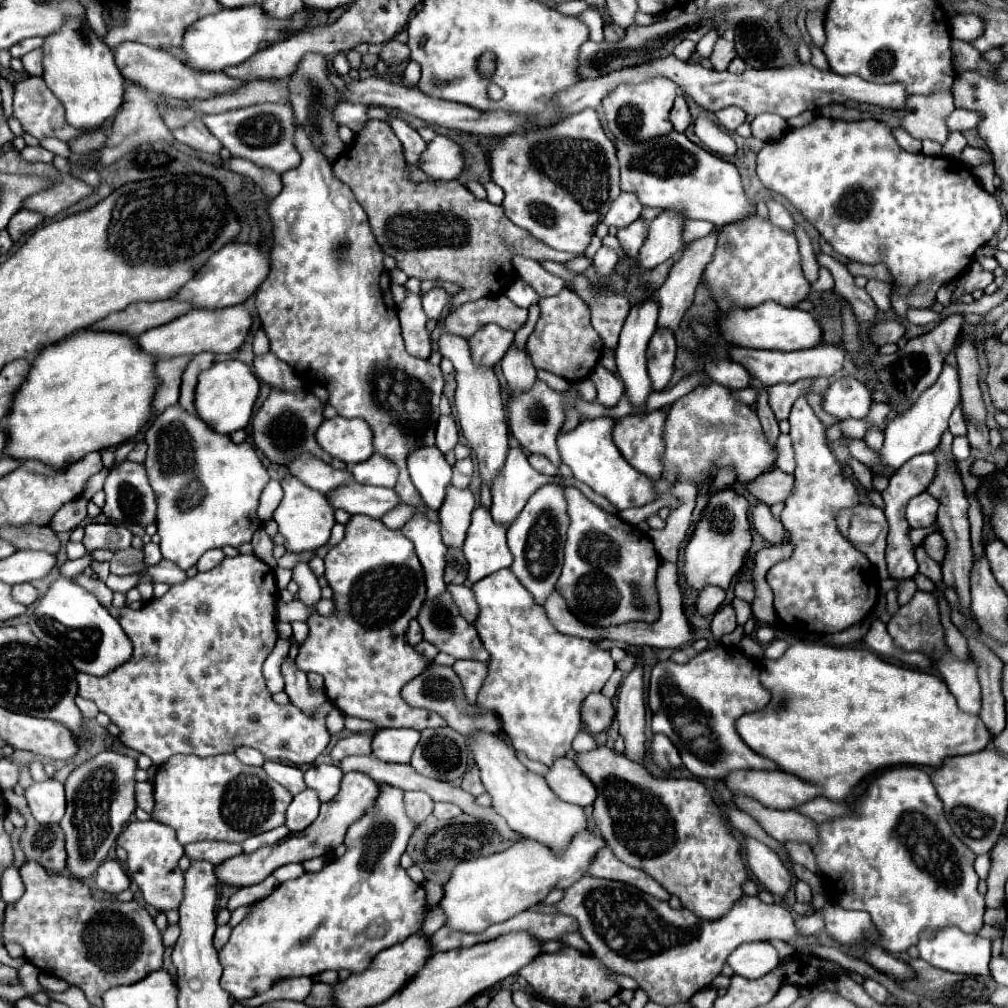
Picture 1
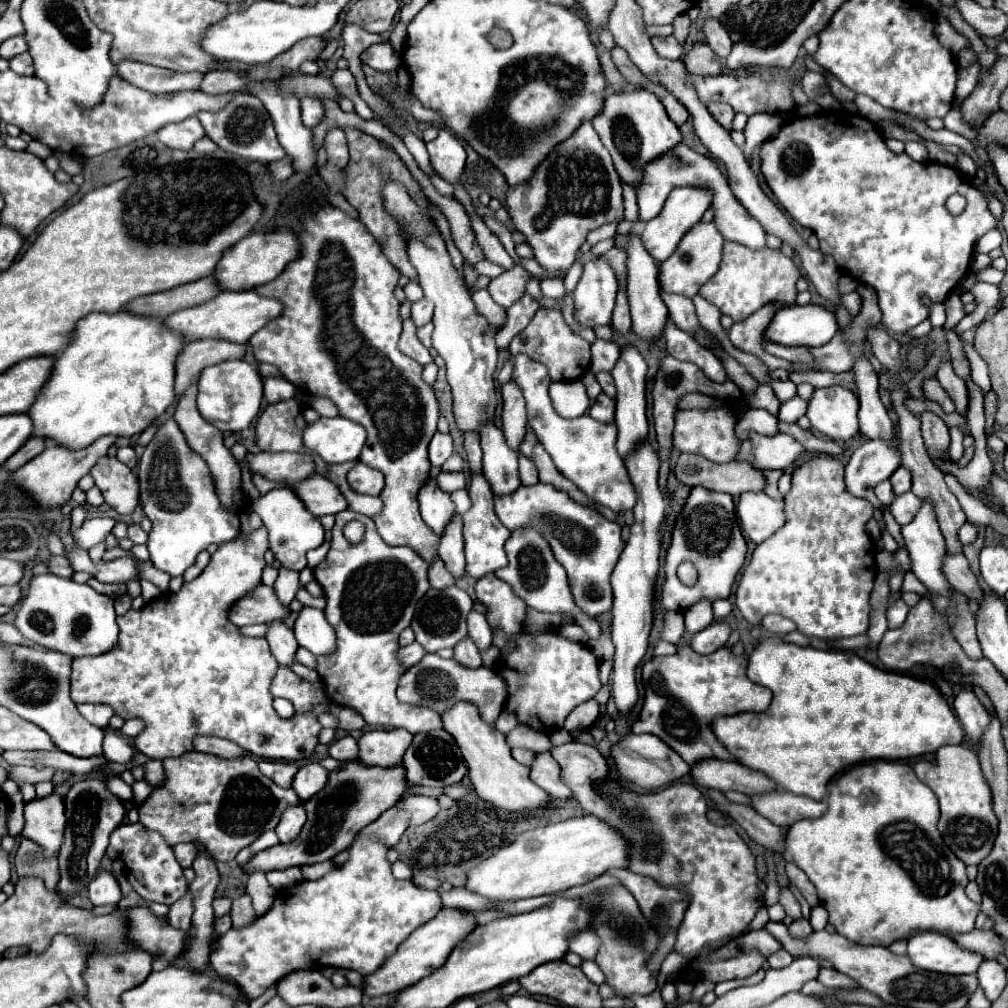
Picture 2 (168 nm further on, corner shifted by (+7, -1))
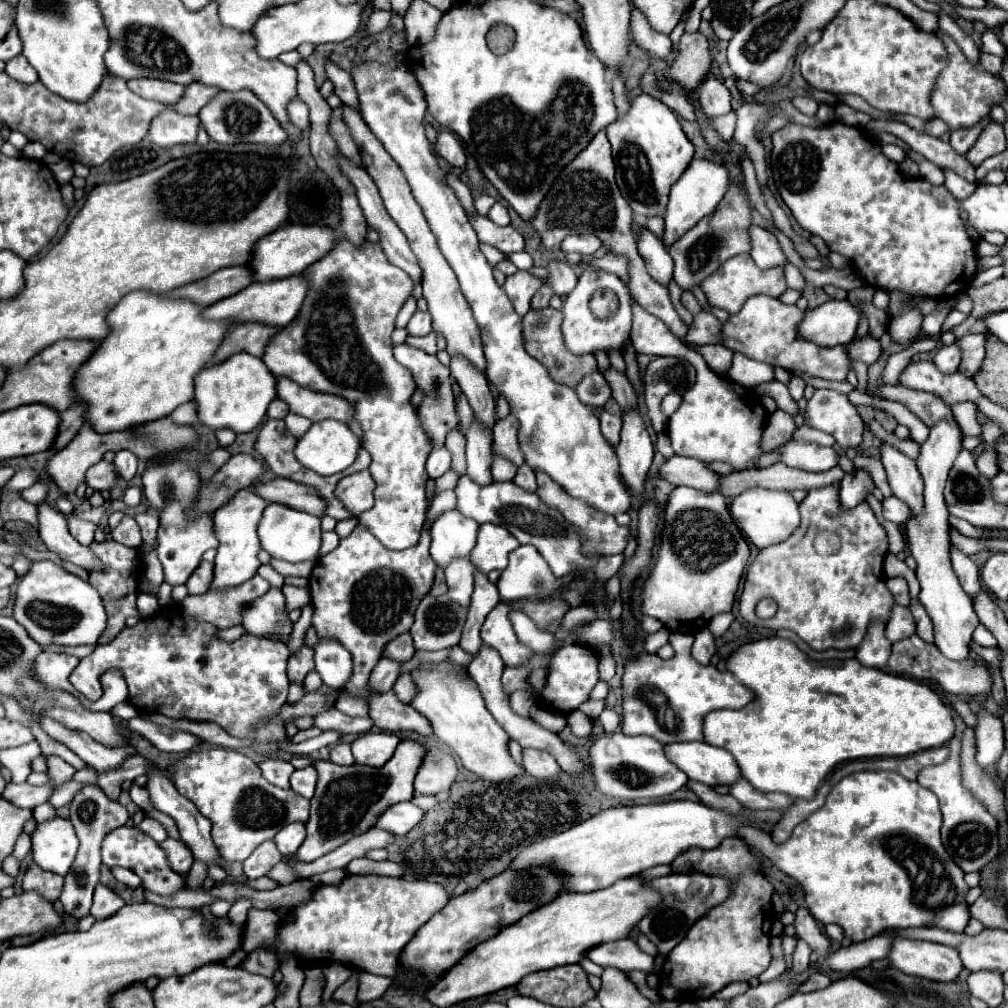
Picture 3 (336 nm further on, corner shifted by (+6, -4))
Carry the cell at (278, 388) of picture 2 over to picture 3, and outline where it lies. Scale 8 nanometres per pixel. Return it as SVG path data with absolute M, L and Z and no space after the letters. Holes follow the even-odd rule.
M274 398L274 400L270 402L270 406L268 406L268 416L270 416L270 418L284 418L288 412L290 412L290 410L288 410L286 402L280 400L280 398Z

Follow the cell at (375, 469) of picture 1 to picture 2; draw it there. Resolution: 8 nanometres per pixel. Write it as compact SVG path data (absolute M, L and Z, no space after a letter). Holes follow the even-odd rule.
M361 461L347 473L347 481L349 481L349 487L361 495L379 495L383 489L381 471L371 469Z

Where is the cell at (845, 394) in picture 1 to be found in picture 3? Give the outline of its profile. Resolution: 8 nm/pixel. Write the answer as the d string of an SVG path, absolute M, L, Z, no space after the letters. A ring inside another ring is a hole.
M816 390L808 400L806 422L816 430L832 434L840 448L856 448L862 442L864 422L846 394Z

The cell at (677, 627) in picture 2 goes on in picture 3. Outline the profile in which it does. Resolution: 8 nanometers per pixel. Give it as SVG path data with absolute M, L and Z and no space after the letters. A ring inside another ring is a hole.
M662 628L662 630L654 632L654 634L648 634L646 640L644 640L644 648L646 648L646 652L656 652L656 650L662 648L664 644L668 644L670 634L672 634L672 632L670 632L668 628Z

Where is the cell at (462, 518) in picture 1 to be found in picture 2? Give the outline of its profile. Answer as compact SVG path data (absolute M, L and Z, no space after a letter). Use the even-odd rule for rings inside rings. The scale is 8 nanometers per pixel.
M459 515L445 529L445 533L439 541L437 553L455 579L461 579L465 575L465 555L463 555L463 535L461 535L461 517Z

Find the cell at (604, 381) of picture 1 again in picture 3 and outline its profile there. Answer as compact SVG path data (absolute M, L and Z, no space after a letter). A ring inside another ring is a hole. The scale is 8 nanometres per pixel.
M604 410L604 412L600 414L600 426L602 426L604 438L606 438L612 446L616 446L616 444L618 444L618 438L620 438L620 426L622 426L620 416L614 416L614 414L610 414L610 412Z

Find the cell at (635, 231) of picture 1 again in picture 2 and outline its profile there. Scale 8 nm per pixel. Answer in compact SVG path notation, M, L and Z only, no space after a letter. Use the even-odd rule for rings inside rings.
M623 235L615 241L617 247L627 249L627 269L629 269L629 277L627 277L627 297L629 297L629 305L631 305L631 319L633 319L633 331L643 339L643 341L655 341L661 337L663 327L667 323L667 307L663 303L663 299L659 297L659 281L657 281L657 265L651 259L651 255L645 251L643 243L639 237L633 235Z

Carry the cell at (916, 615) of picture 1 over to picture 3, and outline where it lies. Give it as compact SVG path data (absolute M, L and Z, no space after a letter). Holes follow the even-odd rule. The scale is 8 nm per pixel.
M912 634L910 638L904 638L904 640L892 644L888 668L894 674L908 676L914 680L932 678L950 694L972 694L972 696L976 696L976 694L990 694L990 690L992 690L992 674L982 662L976 662L972 658L966 658L960 662L946 660L946 656L942 656L934 644L924 642L918 634Z

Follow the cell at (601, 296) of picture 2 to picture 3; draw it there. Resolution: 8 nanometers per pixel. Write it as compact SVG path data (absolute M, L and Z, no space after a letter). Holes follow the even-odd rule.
M584 268L576 288L564 298L564 322L562 322L562 334L566 340L566 346L574 354L592 354L594 350L610 350L610 348L622 348L624 340L630 336L630 322L632 322L632 310L630 310L630 294L628 288L622 286L622 280L610 272L602 272L596 268ZM596 290L612 290L616 292L620 306L618 312L606 320L598 320L590 308L588 302Z

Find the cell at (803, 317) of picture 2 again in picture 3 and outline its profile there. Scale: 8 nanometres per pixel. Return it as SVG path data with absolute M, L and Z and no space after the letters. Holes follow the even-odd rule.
M830 300L814 310L806 310L798 324L798 334L824 348L844 346L852 342L858 320L860 310L848 300Z

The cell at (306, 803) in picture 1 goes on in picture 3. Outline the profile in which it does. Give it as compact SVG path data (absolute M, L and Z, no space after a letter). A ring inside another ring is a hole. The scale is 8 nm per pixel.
M290 822L274 836L280 854L294 854L294 850L300 848L304 838L306 838L304 822Z

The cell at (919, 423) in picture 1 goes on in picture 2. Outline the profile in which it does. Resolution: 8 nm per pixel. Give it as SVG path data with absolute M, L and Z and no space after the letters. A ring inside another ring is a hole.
M881 439L867 441L855 449L849 463L845 465L845 485L847 491L855 497L867 499L875 509L881 509L879 499L873 493L873 487L893 475L901 463L899 439L885 443Z

